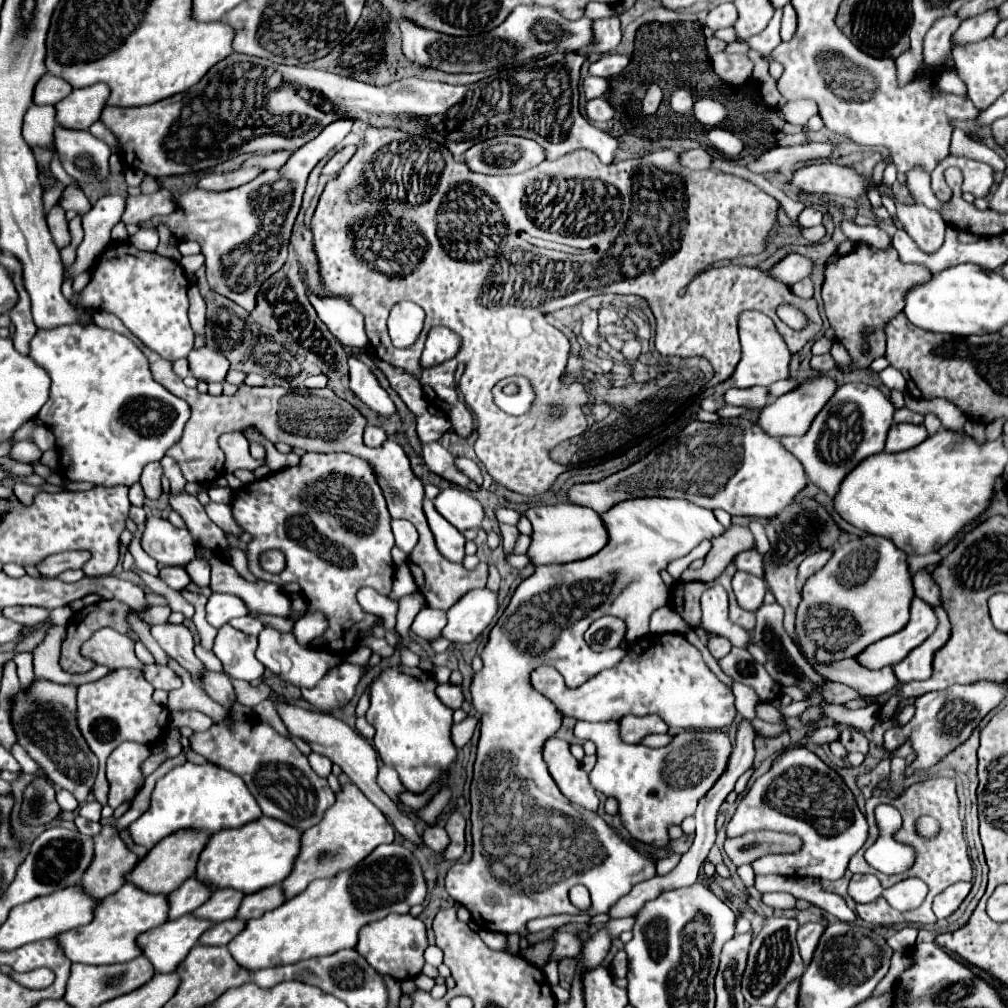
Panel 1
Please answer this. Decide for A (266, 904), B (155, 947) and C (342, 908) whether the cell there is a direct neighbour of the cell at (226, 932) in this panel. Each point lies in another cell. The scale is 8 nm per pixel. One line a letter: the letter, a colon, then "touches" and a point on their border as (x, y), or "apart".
A: touches (240, 919)
B: touches (203, 933)
C: touches (236, 935)

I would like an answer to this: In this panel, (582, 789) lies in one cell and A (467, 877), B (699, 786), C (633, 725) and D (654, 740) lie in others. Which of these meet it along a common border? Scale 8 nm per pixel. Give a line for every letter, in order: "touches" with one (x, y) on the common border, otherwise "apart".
A: touches (556, 782)
B: touches (591, 783)
C: apart
D: apart

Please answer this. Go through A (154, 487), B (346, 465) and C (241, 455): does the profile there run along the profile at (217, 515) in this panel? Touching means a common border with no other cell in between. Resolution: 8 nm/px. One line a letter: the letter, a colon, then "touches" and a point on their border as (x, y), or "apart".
A: apart
B: touches (234, 518)
C: apart

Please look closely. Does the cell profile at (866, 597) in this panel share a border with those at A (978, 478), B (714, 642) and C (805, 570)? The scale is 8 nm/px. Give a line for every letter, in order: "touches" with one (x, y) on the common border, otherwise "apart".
A: touches (891, 542)
B: apart
C: touches (818, 570)

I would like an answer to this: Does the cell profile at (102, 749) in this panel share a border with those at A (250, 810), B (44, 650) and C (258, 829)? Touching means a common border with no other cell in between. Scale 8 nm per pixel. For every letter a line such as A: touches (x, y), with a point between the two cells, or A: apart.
A: apart
B: touches (96, 680)
C: apart

